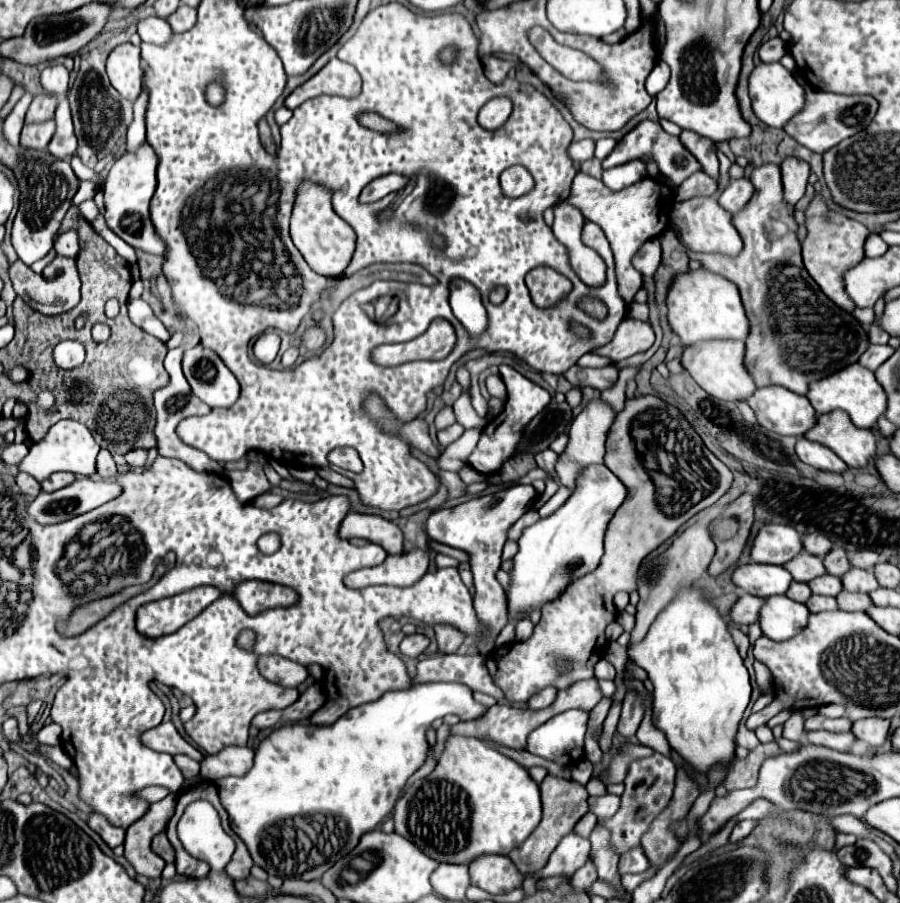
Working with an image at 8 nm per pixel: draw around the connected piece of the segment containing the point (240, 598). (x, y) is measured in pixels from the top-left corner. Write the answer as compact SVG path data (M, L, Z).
M261 580L239 582L233 590L233 596L249 614L259 614L261 610L267 608L289 606L297 600L297 594L291 588L281 584L261 582Z

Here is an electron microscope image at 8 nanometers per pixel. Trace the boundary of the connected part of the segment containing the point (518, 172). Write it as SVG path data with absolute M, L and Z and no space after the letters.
M511 166L501 174L501 188L503 188L503 194L509 198L525 196L529 190L533 190L533 186L535 186L535 180L529 174L529 170L523 166Z

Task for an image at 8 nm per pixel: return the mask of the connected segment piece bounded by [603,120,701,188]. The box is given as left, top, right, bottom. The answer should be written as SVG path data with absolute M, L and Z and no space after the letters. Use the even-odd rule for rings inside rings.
M643 120L629 134L625 134L617 142L615 150L603 160L603 168L613 168L613 166L619 166L619 164L625 164L625 162L631 162L631 160L637 160L637 158L645 158L645 156L649 156L649 158L655 160L659 172L673 184L673 188L677 188L695 170L701 170L699 162L695 158L691 158L691 154L683 148L683 144L679 142L679 138L669 136L657 122L651 122L651 120Z

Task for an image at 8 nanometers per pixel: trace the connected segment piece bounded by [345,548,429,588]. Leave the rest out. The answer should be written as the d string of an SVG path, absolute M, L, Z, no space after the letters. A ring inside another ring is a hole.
M413 548L411 552L401 552L389 556L377 568L365 568L359 572L351 572L345 578L347 586L363 588L369 584L397 584L409 586L417 582L429 568L429 552L421 548Z

